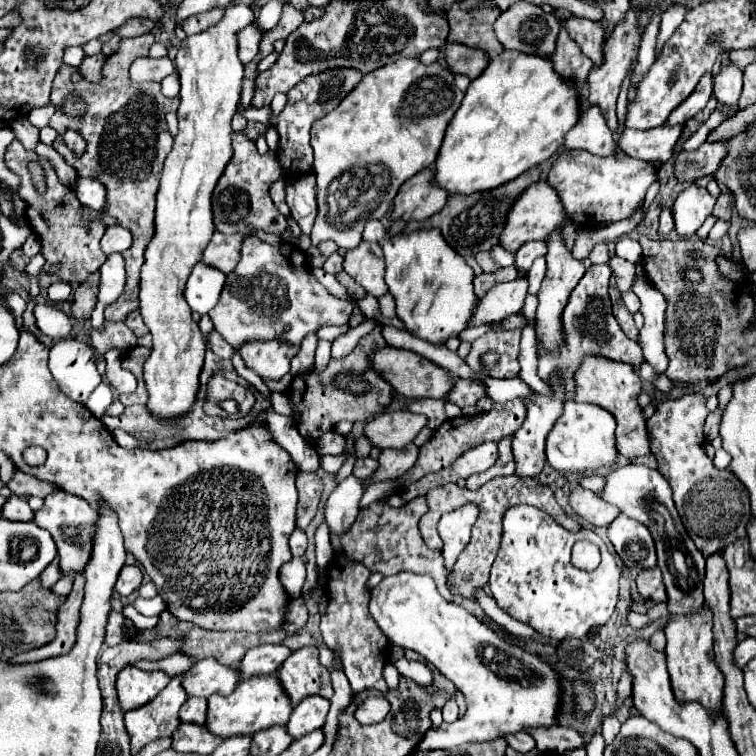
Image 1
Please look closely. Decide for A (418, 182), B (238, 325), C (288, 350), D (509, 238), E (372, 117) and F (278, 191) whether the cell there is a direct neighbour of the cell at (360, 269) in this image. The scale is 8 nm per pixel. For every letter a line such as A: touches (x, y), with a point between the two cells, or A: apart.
A: apart
B: apart
C: apart
D: apart
E: touches (355, 246)
F: apart

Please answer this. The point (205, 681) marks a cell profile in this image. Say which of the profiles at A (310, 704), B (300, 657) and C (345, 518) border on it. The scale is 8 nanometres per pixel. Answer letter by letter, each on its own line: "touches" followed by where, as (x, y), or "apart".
A: apart
B: apart
C: apart

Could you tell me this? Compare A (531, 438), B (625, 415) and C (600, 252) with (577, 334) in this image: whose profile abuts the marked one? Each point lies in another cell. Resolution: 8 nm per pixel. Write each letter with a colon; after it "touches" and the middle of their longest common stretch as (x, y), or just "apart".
A: touches (561, 383)
B: touches (603, 359)
C: touches (600, 263)

